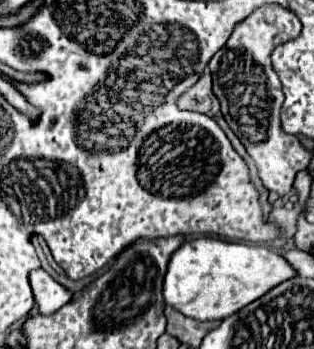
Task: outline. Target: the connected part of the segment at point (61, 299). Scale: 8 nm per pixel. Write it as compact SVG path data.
M44 269L32 271L30 285L42 315L50 315L52 311L58 311L58 307L66 305L72 299L72 291L56 283Z

